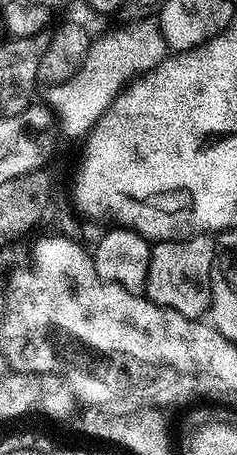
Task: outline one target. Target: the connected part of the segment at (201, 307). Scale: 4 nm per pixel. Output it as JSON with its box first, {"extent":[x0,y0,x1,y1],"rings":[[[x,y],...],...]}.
{"extent":[144,236,215,319],"rings":[[[212,236],[186,237],[179,241],[159,241],[149,250],[149,266],[145,275],[144,296],[160,309],[167,309],[170,313],[178,313],[180,317],[201,319],[206,316],[211,305],[209,295],[209,280],[213,270],[213,254],[215,241]]]}

